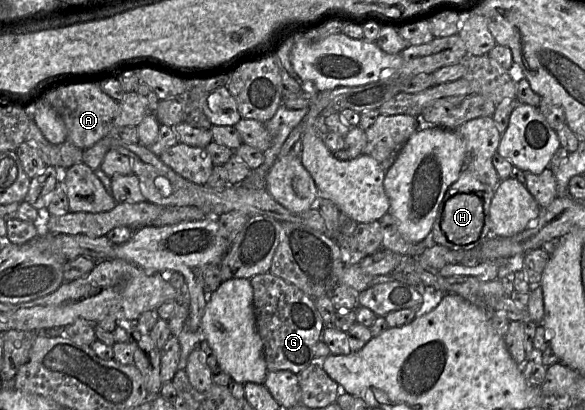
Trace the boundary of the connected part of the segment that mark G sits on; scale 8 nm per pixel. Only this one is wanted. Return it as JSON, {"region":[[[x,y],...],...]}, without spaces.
{"region":[[[270,272],[253,276],[250,283],[256,328],[263,342],[268,371],[289,370],[298,374],[316,363],[317,344],[326,325],[316,308],[315,298]]]}

